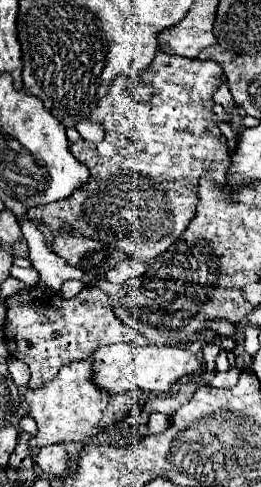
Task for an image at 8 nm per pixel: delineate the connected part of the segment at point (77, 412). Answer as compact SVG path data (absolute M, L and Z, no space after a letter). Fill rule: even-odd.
M78 360L70 362L60 368L54 380L46 382L42 388L28 388L24 392L24 400L28 402L28 412L38 424L36 436L30 438L28 446L46 446L46 444L58 444L58 442L88 442L98 436L100 430L106 430L114 422L122 420L126 412L134 406L138 396L126 394L110 394L102 390L94 382L94 362L90 360Z

